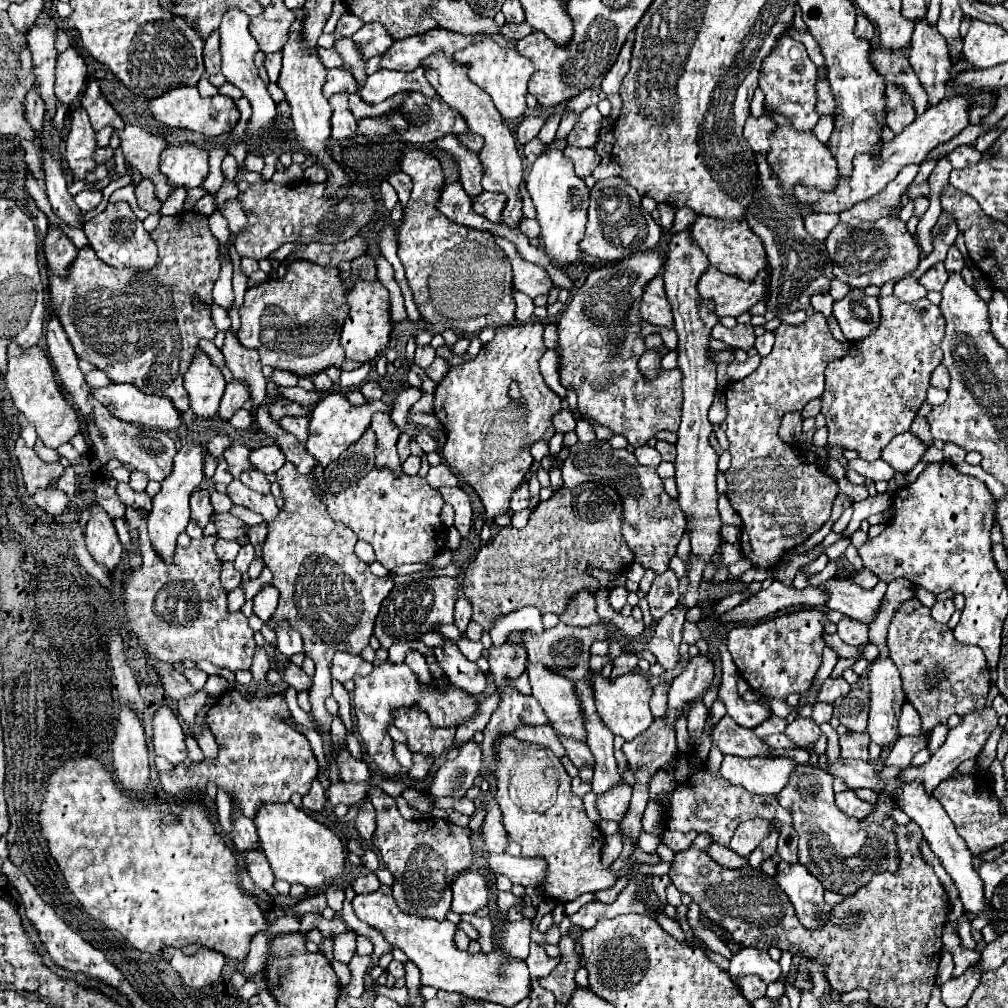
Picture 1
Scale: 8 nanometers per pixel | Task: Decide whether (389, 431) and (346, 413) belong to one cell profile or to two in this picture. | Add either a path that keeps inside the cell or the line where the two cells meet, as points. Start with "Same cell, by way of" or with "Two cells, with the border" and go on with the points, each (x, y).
Two cells, with the border (370, 427), (372, 417), (377, 412), (385, 411), (390, 413)

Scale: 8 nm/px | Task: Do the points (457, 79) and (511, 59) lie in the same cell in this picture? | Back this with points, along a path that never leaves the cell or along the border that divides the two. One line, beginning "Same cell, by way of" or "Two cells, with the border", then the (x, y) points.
Two cells, with the border (453, 57), (453, 60), (467, 67), (469, 80), (491, 96), (491, 100), (493, 100), (495, 108), (500, 112), (504, 123), (509, 125)

